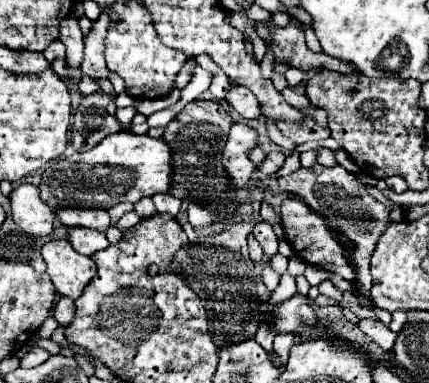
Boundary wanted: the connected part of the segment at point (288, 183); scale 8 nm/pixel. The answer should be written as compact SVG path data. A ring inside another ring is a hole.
M315 163L313 167L297 169L291 175L279 177L279 187L287 193L299 195L313 211L319 211L319 215L329 223L329 227L345 233L345 237L353 243L353 263L357 263L357 289L361 295L369 297L371 289L371 273L369 273L369 259L373 253L373 247L385 229L385 223L389 221L389 209L365 193L365 189L359 185L353 173L347 171L347 187L331 187L337 181L345 181L343 167L323 167Z

